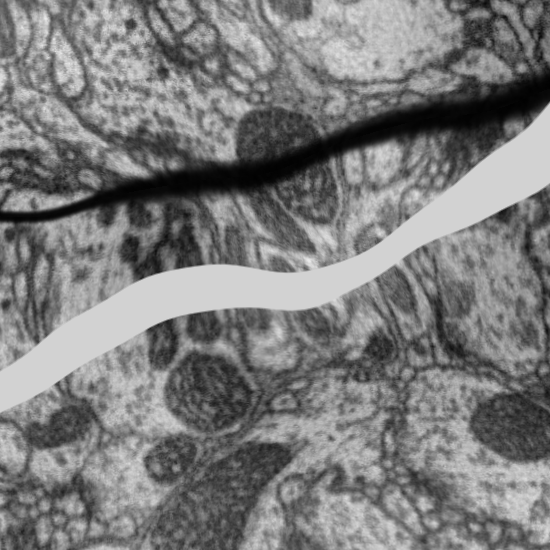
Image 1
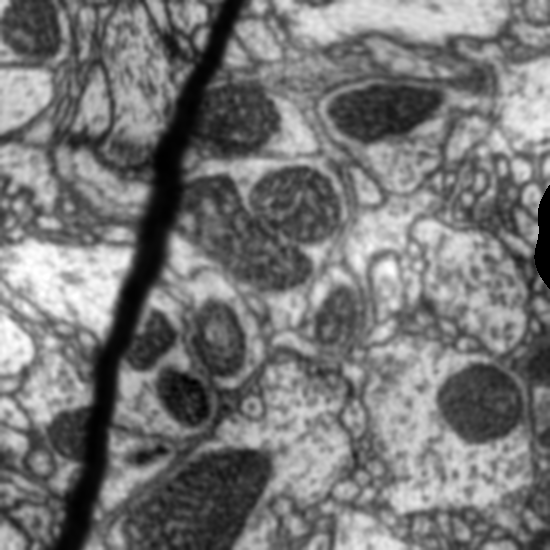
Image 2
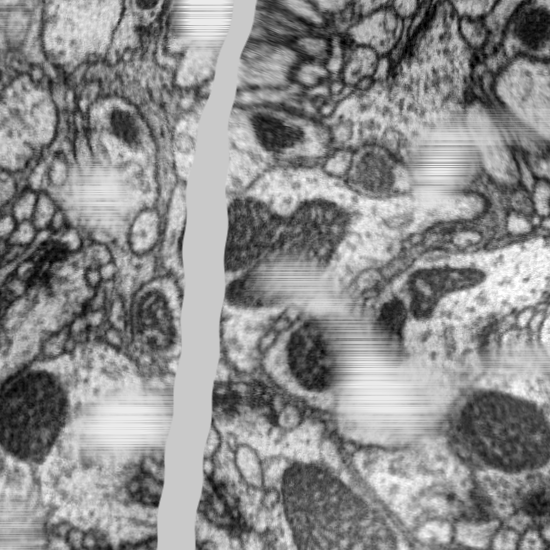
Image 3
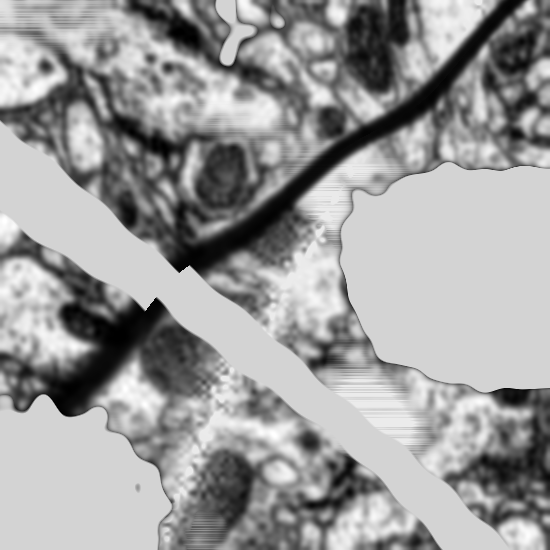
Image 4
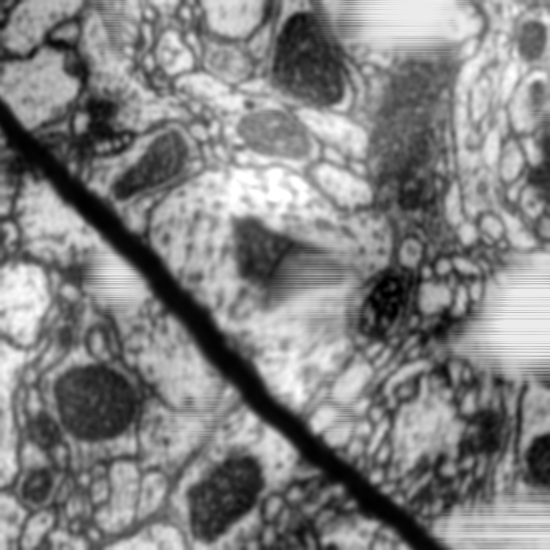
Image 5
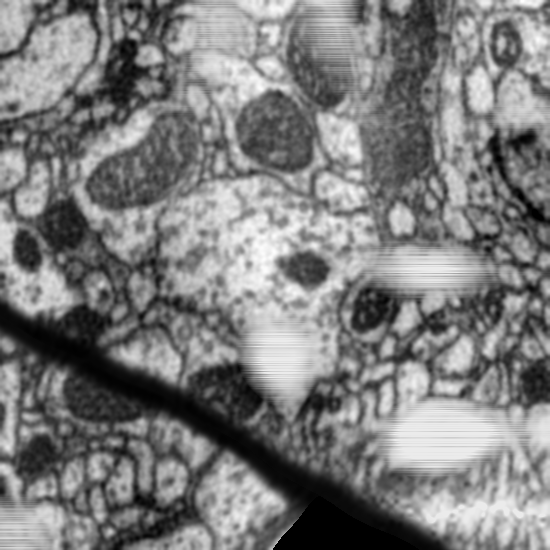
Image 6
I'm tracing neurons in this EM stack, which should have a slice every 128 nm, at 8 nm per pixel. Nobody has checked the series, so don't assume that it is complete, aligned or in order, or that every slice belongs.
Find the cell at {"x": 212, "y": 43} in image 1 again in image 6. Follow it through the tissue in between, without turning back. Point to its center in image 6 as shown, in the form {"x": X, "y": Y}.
{"x": 266, "y": 125}

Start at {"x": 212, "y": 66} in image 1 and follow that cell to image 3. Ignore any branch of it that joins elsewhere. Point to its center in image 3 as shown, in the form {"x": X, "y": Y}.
{"x": 383, "y": 69}

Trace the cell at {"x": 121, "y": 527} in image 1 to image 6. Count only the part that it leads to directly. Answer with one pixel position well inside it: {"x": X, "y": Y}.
{"x": 172, "y": 481}

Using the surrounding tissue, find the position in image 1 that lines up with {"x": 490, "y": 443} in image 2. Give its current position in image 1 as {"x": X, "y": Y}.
{"x": 534, "y": 466}

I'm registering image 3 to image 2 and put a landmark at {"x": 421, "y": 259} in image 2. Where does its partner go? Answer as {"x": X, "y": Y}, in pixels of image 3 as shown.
{"x": 102, "y": 275}

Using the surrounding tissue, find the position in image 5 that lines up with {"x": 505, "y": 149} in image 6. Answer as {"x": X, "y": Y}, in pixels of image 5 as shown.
{"x": 514, "y": 142}

